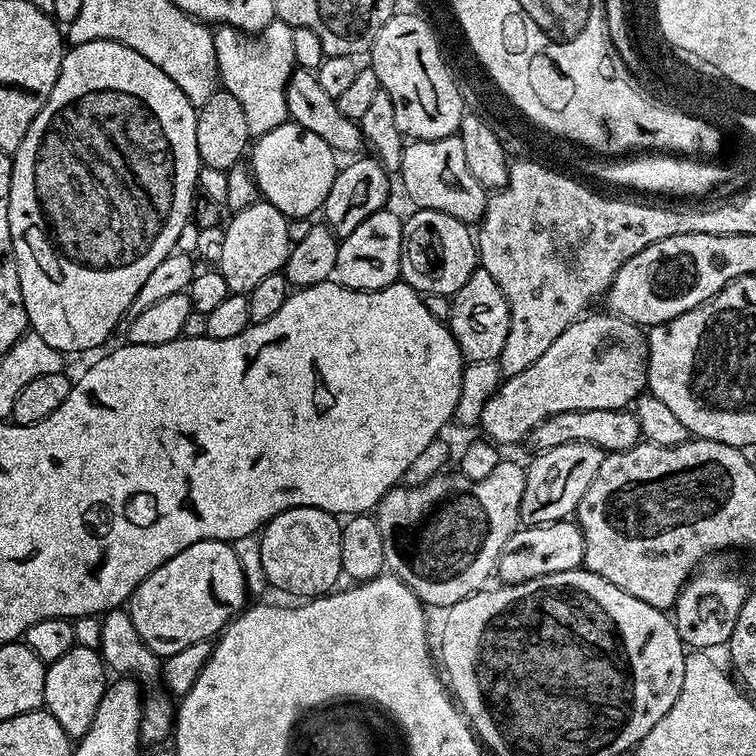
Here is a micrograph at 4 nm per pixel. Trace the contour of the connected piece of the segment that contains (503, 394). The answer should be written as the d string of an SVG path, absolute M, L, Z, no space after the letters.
M601 310L597 316L593 314L585 315L579 320L575 320L562 335L560 335L555 342L546 350L546 354L542 354L542 358L538 358L538 362L534 362L534 366L530 366L526 370L522 370L522 374L517 376L509 376L497 388L494 395L486 402L486 406L480 415L479 427L484 428L483 435L487 439L495 442L497 445L505 446L504 444L516 444L527 441L528 436L539 424L546 418L550 418L559 412L566 412L568 410L610 410L611 408L627 409L629 405L636 400L647 389L648 386L648 341L645 333L642 331L641 325L632 324L628 320L615 315L607 310Z

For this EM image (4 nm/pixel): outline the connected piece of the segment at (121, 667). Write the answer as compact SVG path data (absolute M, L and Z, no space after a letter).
M112 609L105 613L101 619L101 624L102 642L98 651L105 665L111 671L112 669L116 671L117 675L135 678L143 687L146 687L147 697L141 703L140 713L141 741L145 745L163 745L165 743L163 741L173 735L177 709L172 694L162 685L163 659L142 642L141 636L134 629L133 620L129 618L129 614L125 609Z

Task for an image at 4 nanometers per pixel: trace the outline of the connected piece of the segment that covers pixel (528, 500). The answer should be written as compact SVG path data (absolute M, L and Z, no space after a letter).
M570 442L566 446L554 446L554 450L533 455L532 465L526 468L526 490L522 494L520 523L524 526L549 524L555 520L569 519L575 513L582 494L594 482L598 466L602 466L605 452L586 442Z

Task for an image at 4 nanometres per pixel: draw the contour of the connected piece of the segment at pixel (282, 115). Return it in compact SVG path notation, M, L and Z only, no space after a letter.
M275 19L259 34L241 32L239 28L220 26L214 32L216 71L223 91L242 102L249 137L255 138L274 130L289 119L287 84L297 67L294 58L293 28Z

